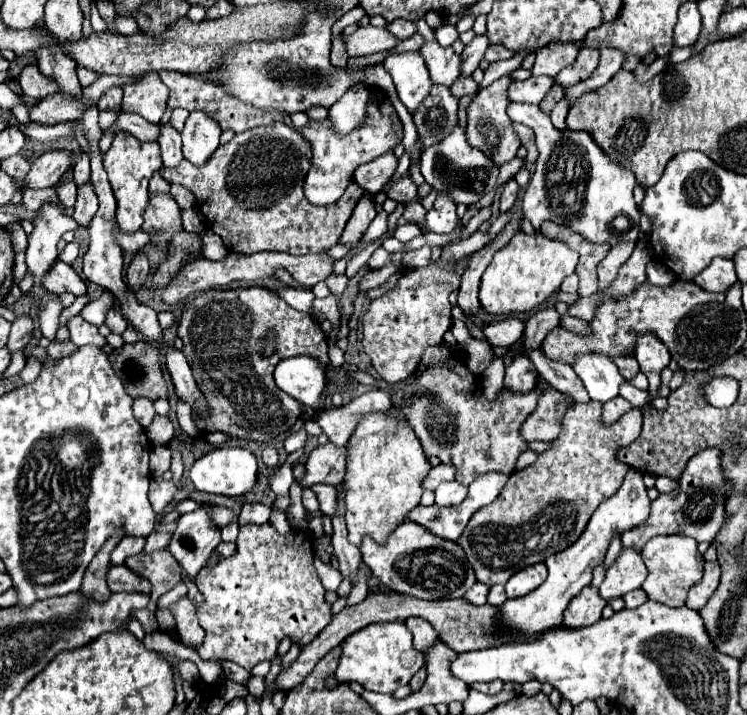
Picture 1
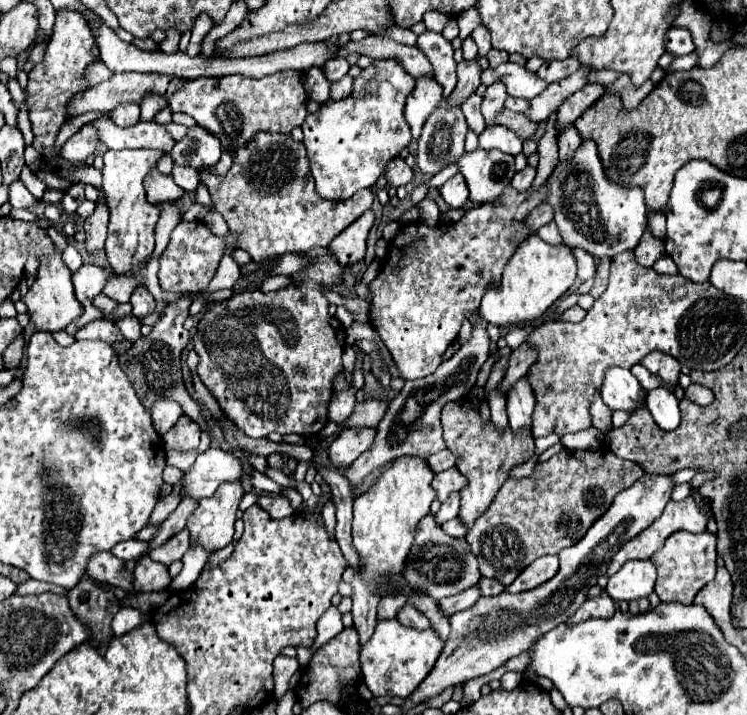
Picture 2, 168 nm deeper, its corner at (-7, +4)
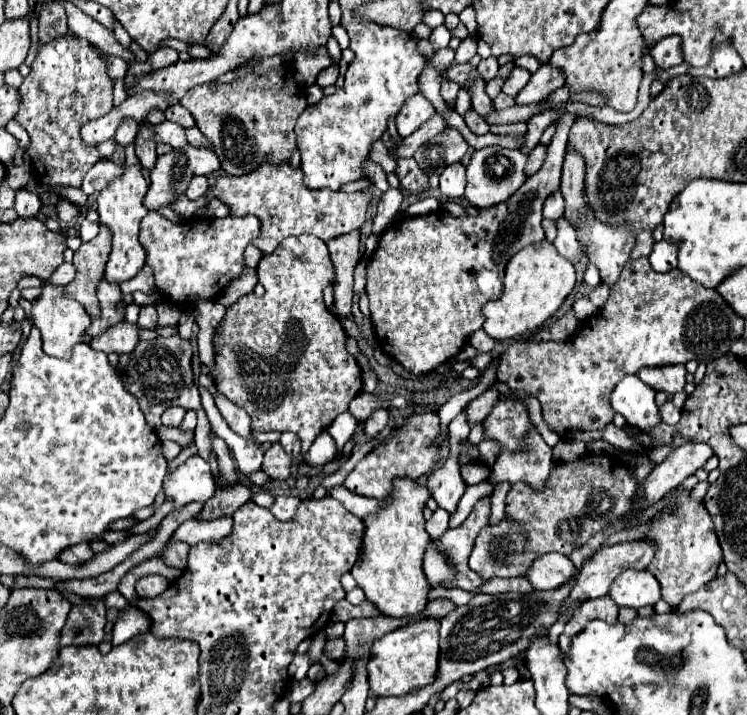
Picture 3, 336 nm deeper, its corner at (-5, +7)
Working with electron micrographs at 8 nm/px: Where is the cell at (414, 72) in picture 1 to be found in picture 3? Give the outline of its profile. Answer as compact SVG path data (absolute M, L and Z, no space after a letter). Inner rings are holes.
M421 94L411 96L405 102L405 106L399 112L399 116L397 116L397 134L401 138L407 138L419 126L423 126L433 114L435 114L435 108L431 106L431 102L425 96L421 96Z

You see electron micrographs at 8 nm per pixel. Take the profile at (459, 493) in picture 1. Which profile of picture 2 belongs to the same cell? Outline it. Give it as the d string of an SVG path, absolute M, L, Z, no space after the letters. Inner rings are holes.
M451 493L449 499L447 499L447 501L441 505L441 509L437 511L435 521L441 525L441 523L445 523L445 521L457 517L457 515L459 515L459 505L461 505L461 497L459 497L459 493Z

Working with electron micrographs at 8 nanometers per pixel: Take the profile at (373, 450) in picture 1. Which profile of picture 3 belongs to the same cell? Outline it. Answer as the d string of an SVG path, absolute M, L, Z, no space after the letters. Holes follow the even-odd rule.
M403 478L403 482L395 482L395 490L391 494L393 502L379 514L363 520L365 550L361 548L351 576L365 592L367 602L371 602L385 616L403 618L411 614L421 614L427 606L427 594L431 586L423 572L423 556L431 538L425 532L423 506L429 496L431 492L425 486Z

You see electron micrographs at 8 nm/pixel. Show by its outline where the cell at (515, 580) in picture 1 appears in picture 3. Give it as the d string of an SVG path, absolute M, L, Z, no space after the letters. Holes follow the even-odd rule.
M545 554L537 558L527 572L527 580L537 590L557 590L575 576L573 562L563 554Z

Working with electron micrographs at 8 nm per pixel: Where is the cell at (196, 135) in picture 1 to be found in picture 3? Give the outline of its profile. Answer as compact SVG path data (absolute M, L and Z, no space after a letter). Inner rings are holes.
M185 146L183 150L171 150L169 154L159 156L157 164L151 168L151 172L149 172L151 186L149 186L149 192L147 192L145 200L143 200L143 204L149 210L159 210L163 206L169 206L179 196L185 194L187 182L191 182L193 176L197 176L197 174L207 176L207 174L211 174L215 170L219 170L219 158L215 156L213 150L203 150L203 148L195 148L195 146Z

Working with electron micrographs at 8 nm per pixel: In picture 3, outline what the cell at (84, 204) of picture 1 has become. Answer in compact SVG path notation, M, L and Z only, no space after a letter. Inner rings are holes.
M101 224L99 234L91 242L81 244L81 248L75 252L73 266L77 268L77 274L75 280L63 288L65 296L81 302L91 318L99 316L97 286L103 280L109 252L111 252L111 234Z

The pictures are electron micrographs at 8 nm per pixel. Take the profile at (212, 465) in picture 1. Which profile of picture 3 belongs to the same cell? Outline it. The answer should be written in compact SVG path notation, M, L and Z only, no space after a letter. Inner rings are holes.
M191 456L165 476L163 490L165 498L173 500L175 508L181 508L189 502L207 502L215 492L215 478L201 456Z

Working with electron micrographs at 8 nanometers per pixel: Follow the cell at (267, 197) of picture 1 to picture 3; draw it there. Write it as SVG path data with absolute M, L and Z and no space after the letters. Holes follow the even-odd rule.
M263 166L255 174L245 174L243 178L221 176L211 186L211 194L225 202L233 216L255 214L261 220L261 234L253 242L263 254L271 254L279 242L287 236L313 234L321 240L331 240L353 230L359 230L365 222L365 214L371 202L371 192L361 190L353 194L333 192L333 190L309 190L303 184L301 168L287 166Z

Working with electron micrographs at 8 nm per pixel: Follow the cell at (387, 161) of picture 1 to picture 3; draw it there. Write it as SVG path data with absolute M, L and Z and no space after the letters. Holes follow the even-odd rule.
M415 158L397 160L397 176L401 180L401 186L411 194L421 194L429 190L429 176L419 168Z

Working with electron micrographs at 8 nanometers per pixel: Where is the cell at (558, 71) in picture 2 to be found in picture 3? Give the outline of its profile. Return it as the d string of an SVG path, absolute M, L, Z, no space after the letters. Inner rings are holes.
M543 64L529 80L529 84L515 96L515 104L537 104L545 100L551 92L563 86L563 74L557 70L547 70L547 64Z

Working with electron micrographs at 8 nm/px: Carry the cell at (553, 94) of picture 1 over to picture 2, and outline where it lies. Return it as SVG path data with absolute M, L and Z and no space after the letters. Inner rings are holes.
M551 113L545 119L545 133L539 139L539 147L537 147L537 153L539 153L537 177L533 179L529 193L535 193L537 189L541 189L541 185L547 181L549 173L553 173L553 169L555 169L555 165L559 161L557 159L557 129L555 129L555 123L557 123L557 113Z

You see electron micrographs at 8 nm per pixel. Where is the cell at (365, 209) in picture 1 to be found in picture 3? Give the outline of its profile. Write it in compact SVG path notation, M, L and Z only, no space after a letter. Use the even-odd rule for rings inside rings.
M359 232L343 234L343 238L333 238L327 242L331 262L335 268L335 306L339 318L347 318L353 304L353 270L359 262Z

